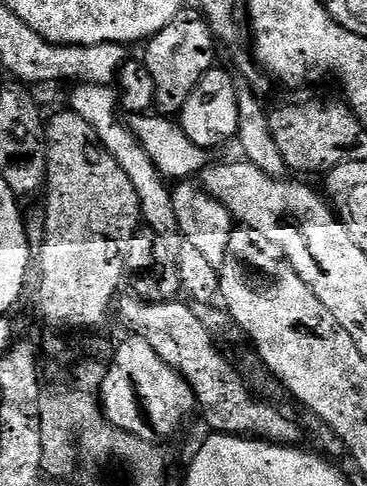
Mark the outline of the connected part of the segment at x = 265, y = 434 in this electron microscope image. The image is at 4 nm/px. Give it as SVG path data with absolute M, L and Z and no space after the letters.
M122 295L117 298L116 313L117 309L118 321L126 331L135 337L148 339L152 351L156 351L156 355L160 355L160 359L164 359L164 363L173 367L192 387L197 412L200 417L202 413L210 431L270 441L273 445L298 447L303 444L301 424L295 418L293 421L285 417L276 406L250 394L233 363L214 346L215 334L196 319L196 311L185 300L149 303L134 295Z

